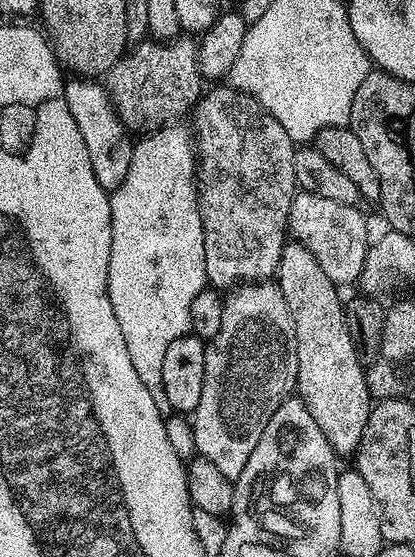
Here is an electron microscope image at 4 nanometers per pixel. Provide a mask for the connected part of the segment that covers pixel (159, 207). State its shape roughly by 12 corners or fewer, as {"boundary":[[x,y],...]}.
{"boundary":[[195,141],[134,144],[109,193],[109,298],[159,371],[207,287]]}

